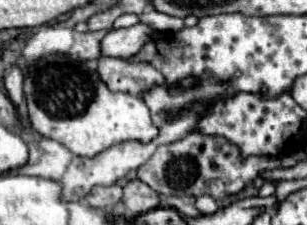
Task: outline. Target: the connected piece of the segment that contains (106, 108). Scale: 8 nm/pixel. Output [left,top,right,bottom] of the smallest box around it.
[23,55,159,157]

